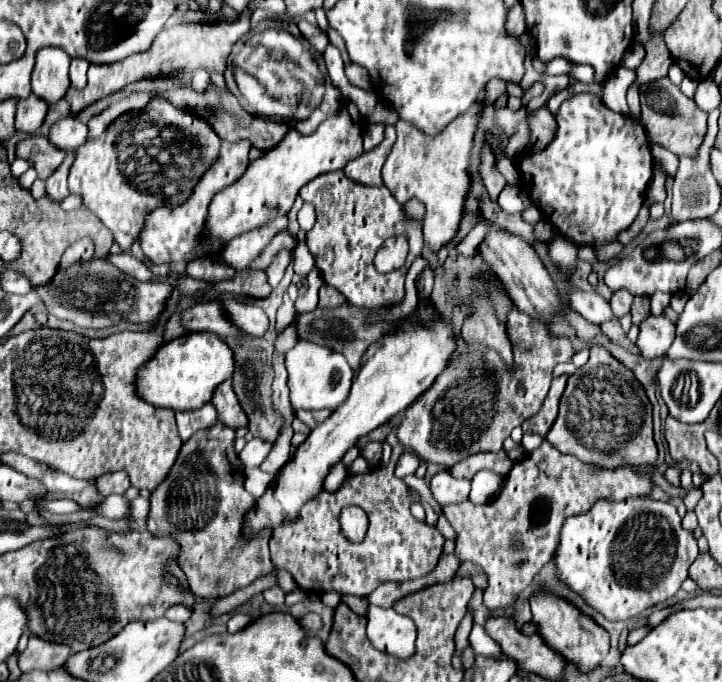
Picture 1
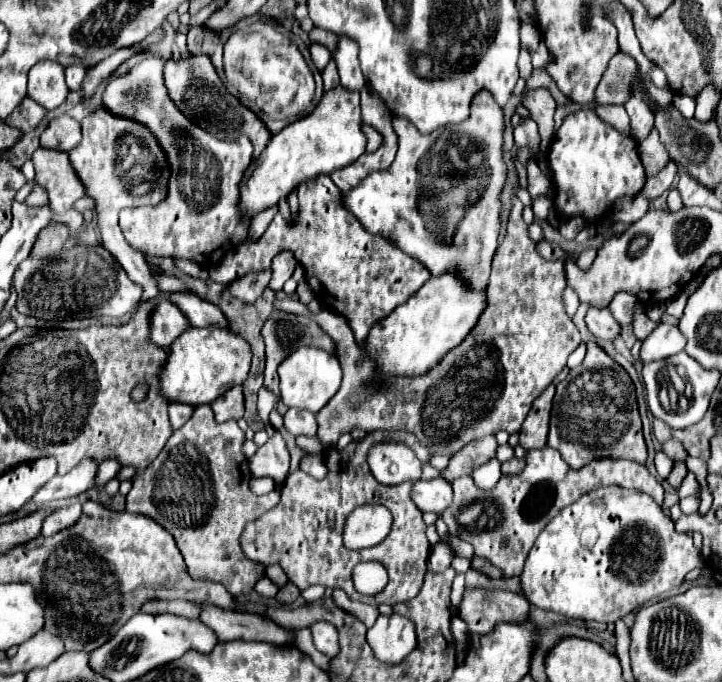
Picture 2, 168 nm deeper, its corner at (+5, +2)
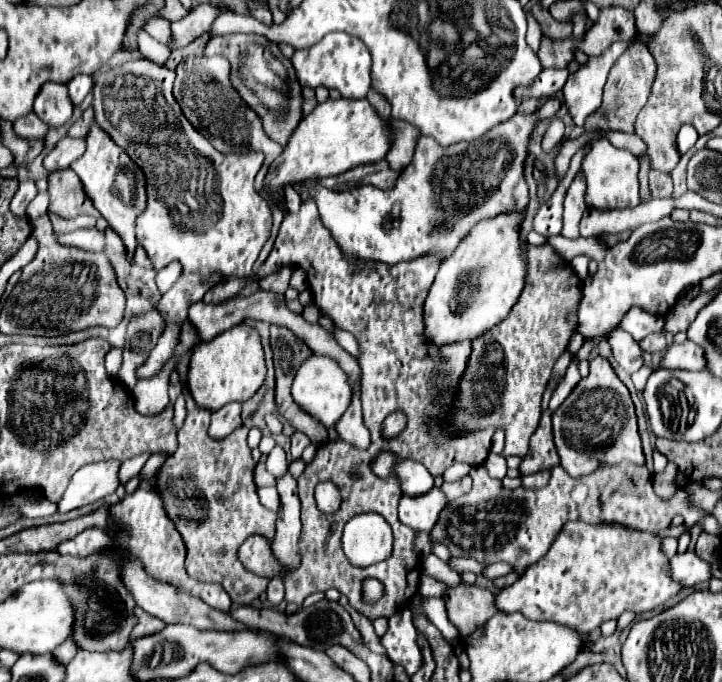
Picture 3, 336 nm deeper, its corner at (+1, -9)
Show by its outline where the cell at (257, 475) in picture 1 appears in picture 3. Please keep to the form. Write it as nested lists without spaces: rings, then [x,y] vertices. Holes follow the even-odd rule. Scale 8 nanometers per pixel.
[[[262,487],[262,489],[258,489],[258,495],[260,495],[260,503],[262,503],[266,509],[278,511],[280,497],[278,497],[276,487]]]

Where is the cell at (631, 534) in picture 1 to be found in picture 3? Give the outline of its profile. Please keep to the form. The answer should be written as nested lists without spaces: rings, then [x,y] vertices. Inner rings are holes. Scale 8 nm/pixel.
[[[568,523],[556,537],[550,551],[534,565],[530,565],[524,575],[514,583],[504,587],[496,597],[496,607],[502,613],[522,613],[526,619],[534,621],[554,621],[578,631],[594,631],[608,619],[618,619],[624,611],[646,613],[672,599],[682,585],[668,577],[668,559],[660,551],[662,539],[650,531],[628,531],[618,523]]]

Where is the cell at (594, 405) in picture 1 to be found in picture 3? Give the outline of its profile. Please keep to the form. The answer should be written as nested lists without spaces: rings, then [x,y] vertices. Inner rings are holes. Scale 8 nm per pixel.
[[[594,357],[590,361],[590,375],[582,379],[568,399],[558,407],[558,411],[552,415],[552,423],[560,465],[570,477],[580,477],[594,471],[598,465],[614,465],[620,461],[644,465],[630,393],[604,357]]]

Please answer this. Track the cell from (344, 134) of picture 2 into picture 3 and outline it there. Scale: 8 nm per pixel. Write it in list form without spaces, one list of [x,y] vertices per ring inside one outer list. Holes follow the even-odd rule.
[[[328,99],[298,123],[282,155],[270,167],[266,183],[272,191],[282,191],[286,183],[340,175],[352,167],[384,159],[390,147],[390,121],[382,119],[366,99]]]

